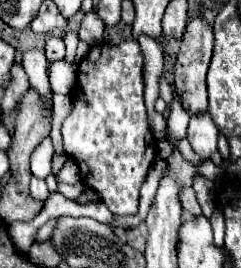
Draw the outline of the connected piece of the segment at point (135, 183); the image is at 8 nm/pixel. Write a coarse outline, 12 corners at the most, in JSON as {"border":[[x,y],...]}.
{"border":[[135,40],[95,44],[65,152],[115,216],[157,158]]}

